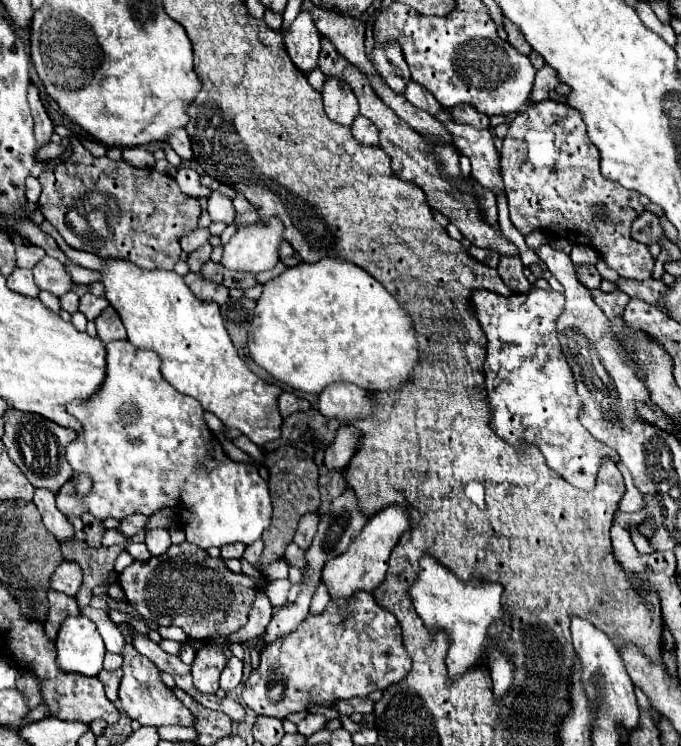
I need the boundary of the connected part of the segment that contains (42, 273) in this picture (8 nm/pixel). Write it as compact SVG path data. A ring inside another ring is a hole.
M44 256L32 268L32 272L34 272L34 280L36 280L38 288L46 290L46 292L50 292L54 296L62 296L62 294L70 292L72 286L74 286L74 282L68 276L64 264L54 260L54 258L50 258L50 256Z

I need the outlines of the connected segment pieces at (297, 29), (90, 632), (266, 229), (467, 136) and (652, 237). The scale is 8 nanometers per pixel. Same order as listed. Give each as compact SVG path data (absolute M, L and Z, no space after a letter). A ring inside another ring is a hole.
M300 12L300 16L292 22L290 30L284 36L284 44L290 60L304 74L312 72L318 66L320 32L316 30L314 20L308 12Z
M86 616L66 618L56 636L58 666L64 672L98 676L102 670L104 642L96 624Z
M276 218L268 226L256 222L238 230L228 244L224 244L224 254L220 264L230 270L260 274L272 270L278 258L278 246L282 242L282 222Z
M442 108L436 118L450 130L454 138L454 146L470 158L472 162L472 178L492 190L494 194L504 192L504 182L500 174L500 154L492 142L490 130L476 130L472 126L456 124L450 120L448 110Z
M648 210L644 214L640 214L632 224L632 236L634 236L634 240L644 242L644 244L660 242L664 238L664 230L660 226L658 216Z

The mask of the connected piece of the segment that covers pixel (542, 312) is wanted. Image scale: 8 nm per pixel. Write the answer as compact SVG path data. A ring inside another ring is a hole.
M532 288L532 292L528 294L512 294L508 298L490 290L476 290L470 296L470 306L472 312L478 312L478 324L482 326L482 332L488 340L488 356L484 360L484 386L488 390L486 398L492 410L490 428L508 444L534 444L544 454L548 466L556 470L564 480L580 490L592 490L602 458L618 462L618 452L614 454L612 448L606 448L606 444L590 436L590 432L578 420L582 400L576 392L574 376L568 368L566 358L562 356L562 346L558 344L556 336L556 320L564 308L564 296L554 290L542 288Z

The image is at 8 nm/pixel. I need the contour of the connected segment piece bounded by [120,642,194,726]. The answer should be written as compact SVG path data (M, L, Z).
M128 642L122 648L122 682L120 682L120 702L124 712L132 718L138 720L142 726L170 726L170 724L180 724L180 726L192 726L194 724L194 716L192 712L174 696L174 692L162 682L160 678L160 670L156 668L156 664L142 656L138 650L134 650L134 646Z

